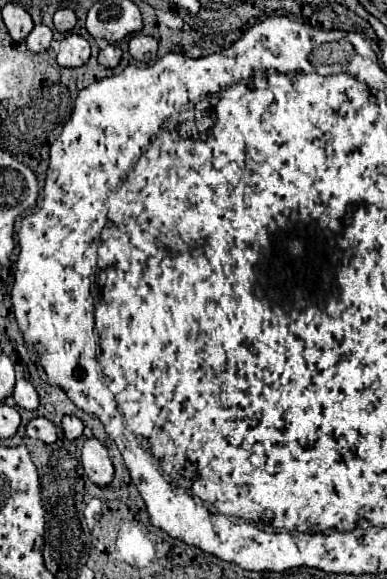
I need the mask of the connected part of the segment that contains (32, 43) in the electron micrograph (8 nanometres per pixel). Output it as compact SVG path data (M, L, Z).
M37 24L25 42L31 52L45 52L45 50L49 50L51 40L53 40L51 28L47 28L45 24Z

